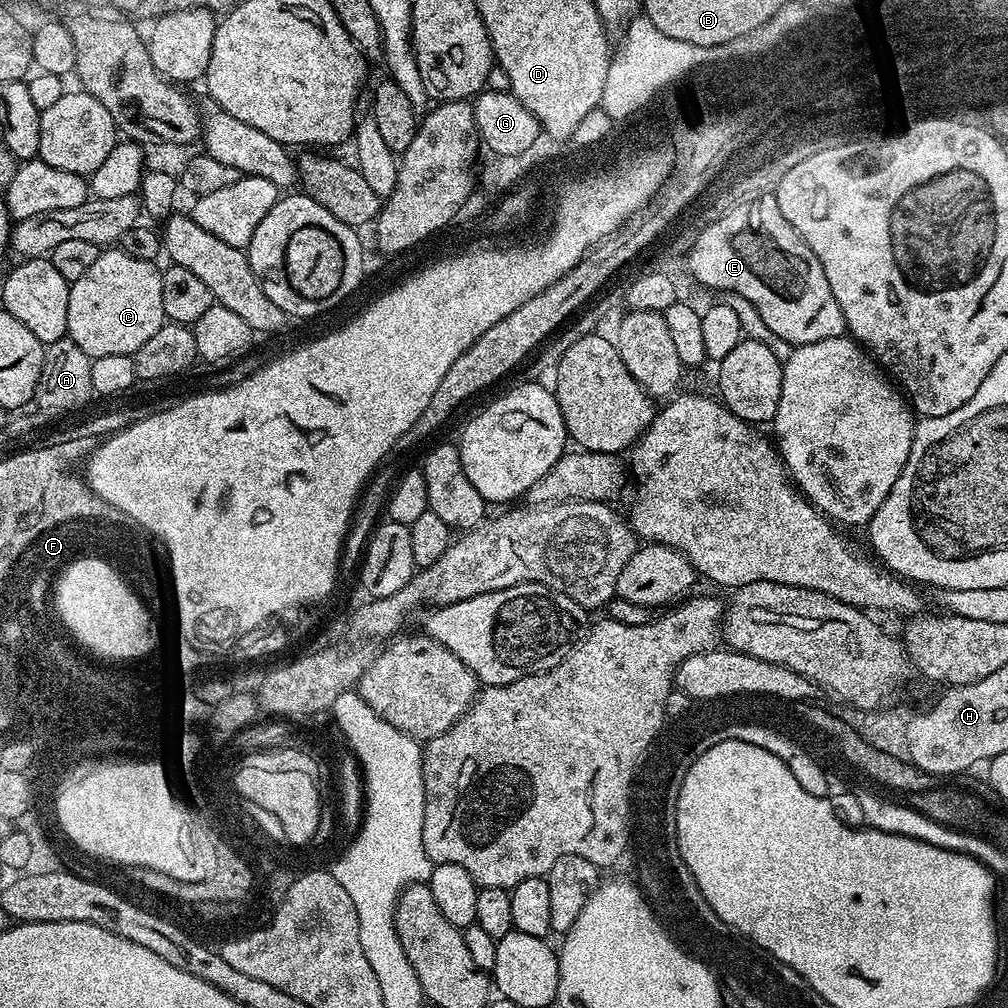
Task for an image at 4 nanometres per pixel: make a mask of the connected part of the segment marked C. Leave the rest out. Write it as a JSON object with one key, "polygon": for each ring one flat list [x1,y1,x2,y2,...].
{"polygon":[[119,246,109,247,101,251,98,262,82,274,82,278,71,281,70,306,66,310,68,323,67,339,86,350,86,354,93,360,106,358,110,354,122,354,135,357,136,352,146,341,154,338,164,323,164,307,162,306,162,271,153,261,142,258,130,258]]}

